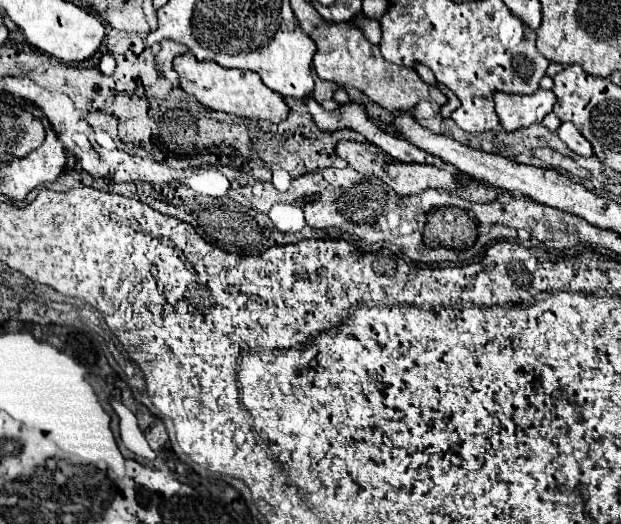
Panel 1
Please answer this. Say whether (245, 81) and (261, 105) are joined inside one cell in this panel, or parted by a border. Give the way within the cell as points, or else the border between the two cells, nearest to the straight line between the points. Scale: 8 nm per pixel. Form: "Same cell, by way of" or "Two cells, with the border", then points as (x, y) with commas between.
Same cell, by way of (258, 91)

